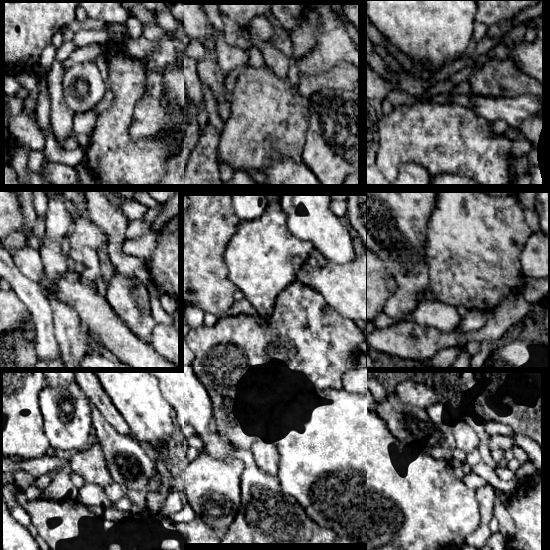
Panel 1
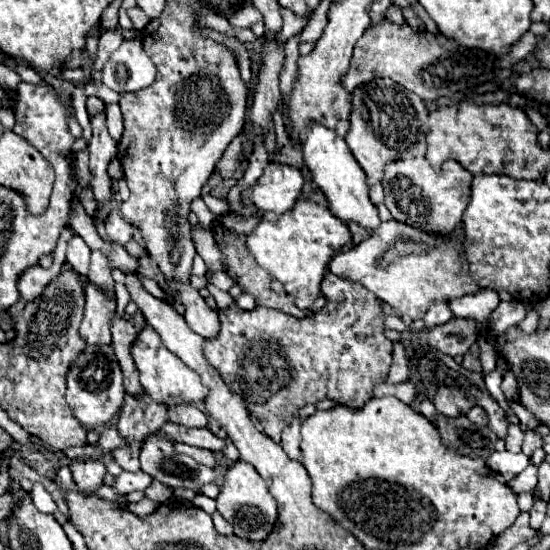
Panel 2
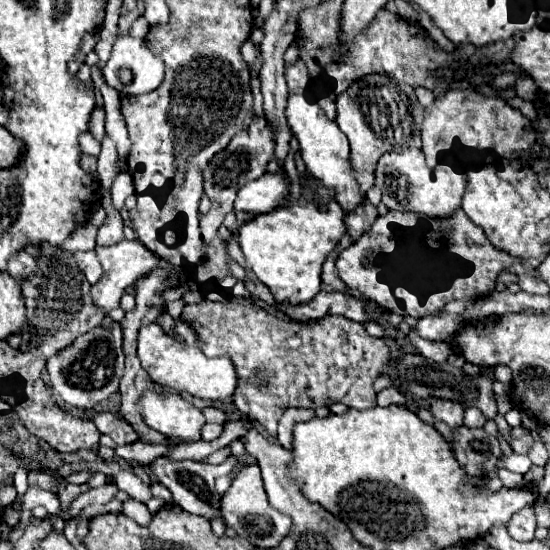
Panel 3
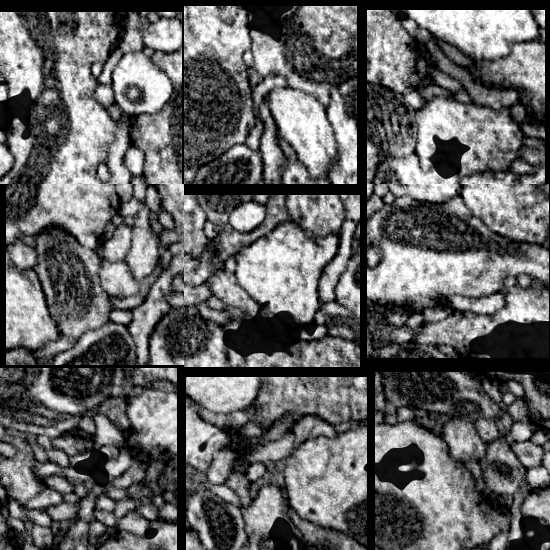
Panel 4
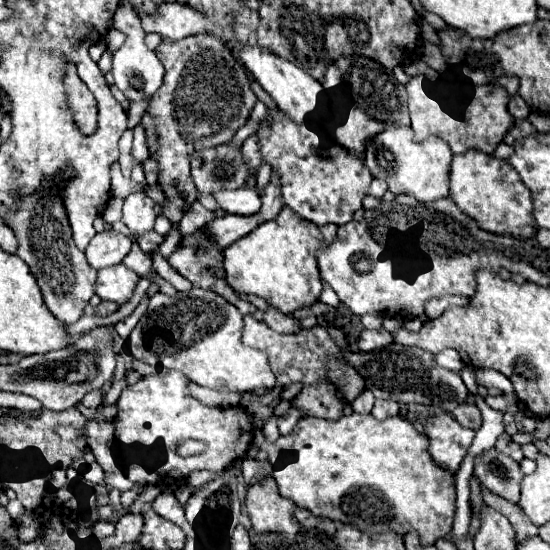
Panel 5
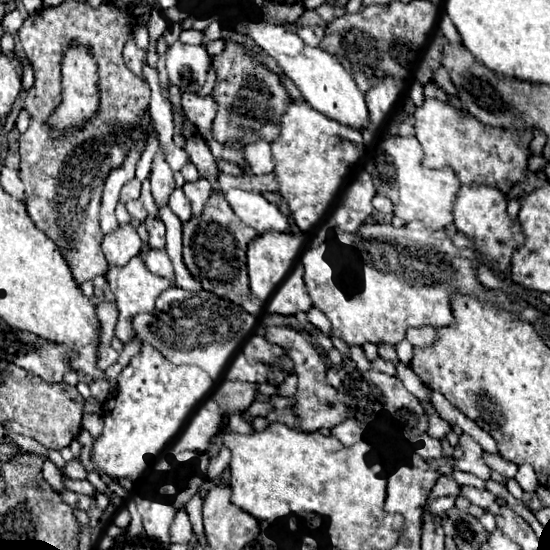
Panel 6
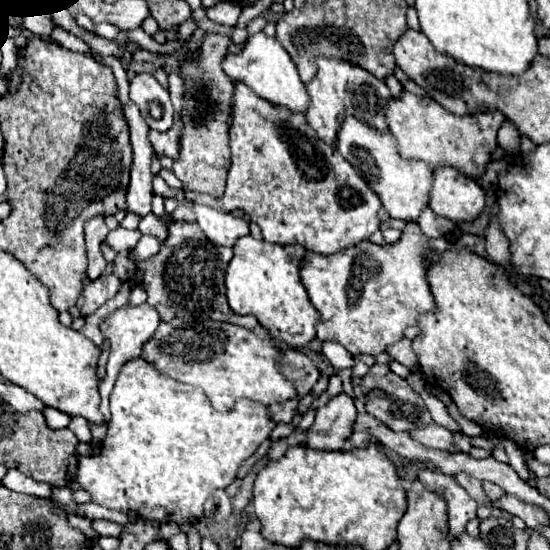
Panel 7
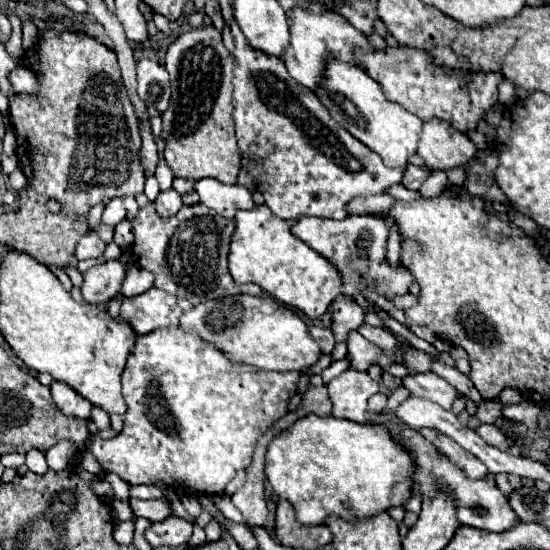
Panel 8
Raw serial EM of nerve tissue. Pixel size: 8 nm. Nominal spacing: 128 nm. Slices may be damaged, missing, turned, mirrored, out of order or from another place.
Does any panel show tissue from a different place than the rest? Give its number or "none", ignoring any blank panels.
none

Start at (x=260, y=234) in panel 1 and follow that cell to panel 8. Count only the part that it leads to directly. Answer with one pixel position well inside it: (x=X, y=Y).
(x=264, y=252)

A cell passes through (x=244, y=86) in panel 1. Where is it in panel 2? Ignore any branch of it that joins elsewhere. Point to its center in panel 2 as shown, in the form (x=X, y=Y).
(x=319, y=97)

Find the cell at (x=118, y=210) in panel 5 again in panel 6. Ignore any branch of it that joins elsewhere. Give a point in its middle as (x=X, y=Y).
(x=157, y=235)

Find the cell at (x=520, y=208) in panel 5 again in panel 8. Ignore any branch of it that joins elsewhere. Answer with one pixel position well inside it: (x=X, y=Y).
(x=442, y=148)

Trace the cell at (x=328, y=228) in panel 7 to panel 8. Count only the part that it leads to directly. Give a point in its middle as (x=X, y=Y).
(x=301, y=159)

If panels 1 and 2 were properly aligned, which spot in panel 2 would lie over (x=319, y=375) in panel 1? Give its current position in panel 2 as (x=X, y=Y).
(x=353, y=381)

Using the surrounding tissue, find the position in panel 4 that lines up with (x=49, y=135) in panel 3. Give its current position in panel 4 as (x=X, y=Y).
(x=54, y=153)

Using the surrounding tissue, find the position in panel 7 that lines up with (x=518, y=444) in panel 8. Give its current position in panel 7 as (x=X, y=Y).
(x=501, y=486)

